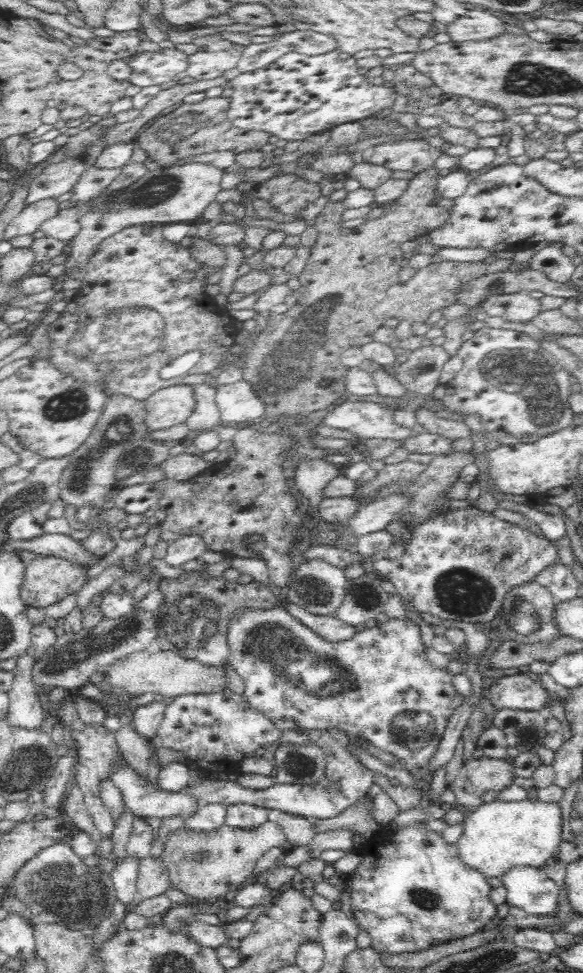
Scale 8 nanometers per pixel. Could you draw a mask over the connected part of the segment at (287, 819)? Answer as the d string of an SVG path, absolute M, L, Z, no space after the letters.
M267 809L267 817L270 822L277 824L284 831L290 846L308 845L316 834L310 820L304 817L278 809Z

